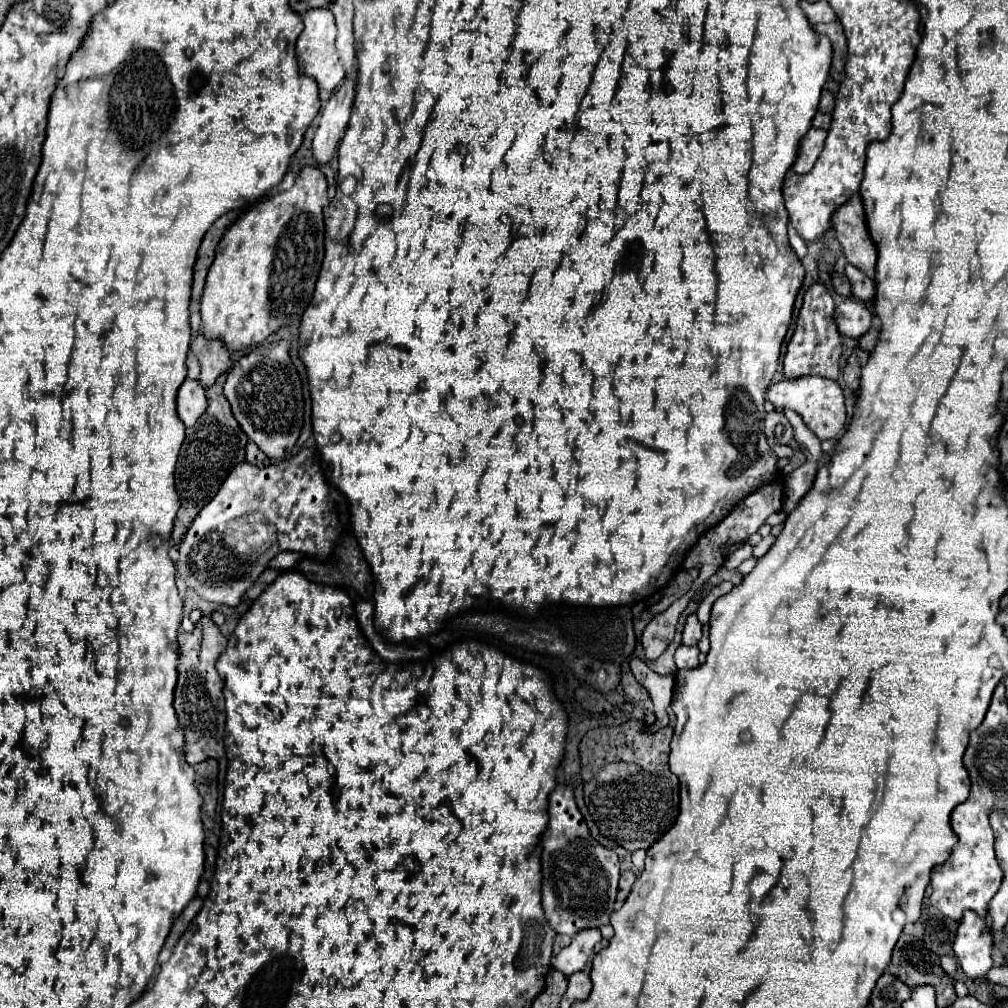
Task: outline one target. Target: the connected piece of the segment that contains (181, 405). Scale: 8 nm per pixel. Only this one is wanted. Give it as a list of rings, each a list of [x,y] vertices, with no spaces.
[[[185,379],[183,385],[179,387],[179,395],[177,395],[179,419],[187,427],[193,427],[205,411],[207,411],[207,397],[205,397],[205,391],[201,389],[199,381]]]

